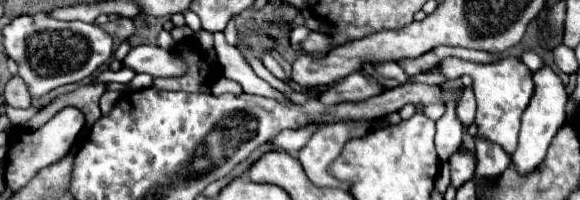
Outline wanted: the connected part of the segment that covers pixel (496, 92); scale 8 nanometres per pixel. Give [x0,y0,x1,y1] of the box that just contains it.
[434,58,534,154]

